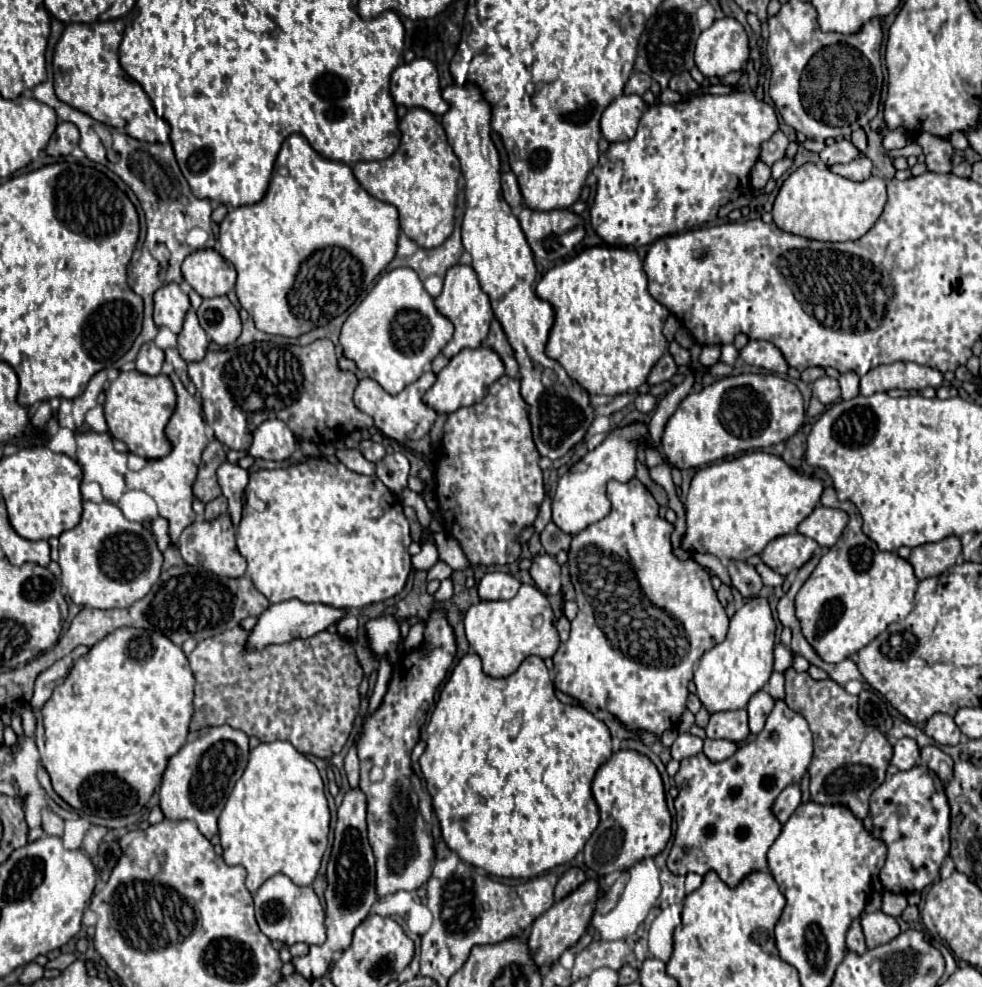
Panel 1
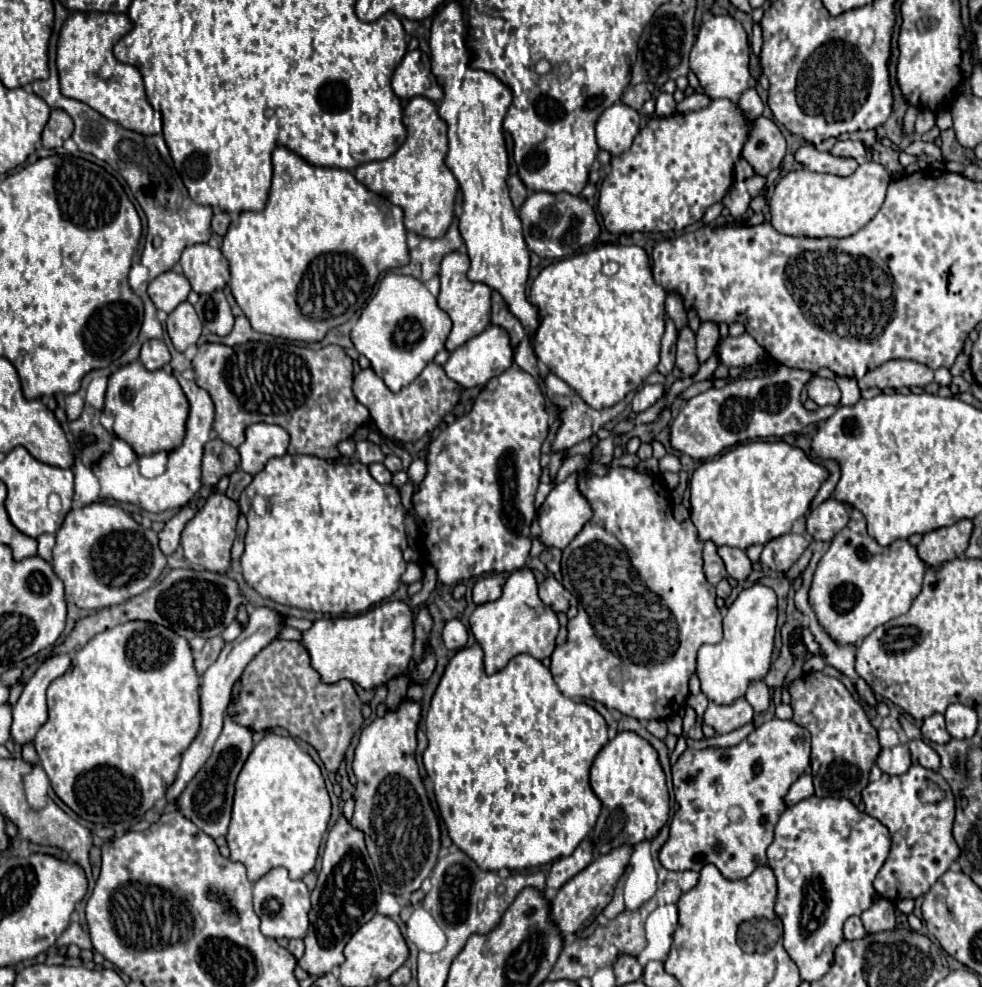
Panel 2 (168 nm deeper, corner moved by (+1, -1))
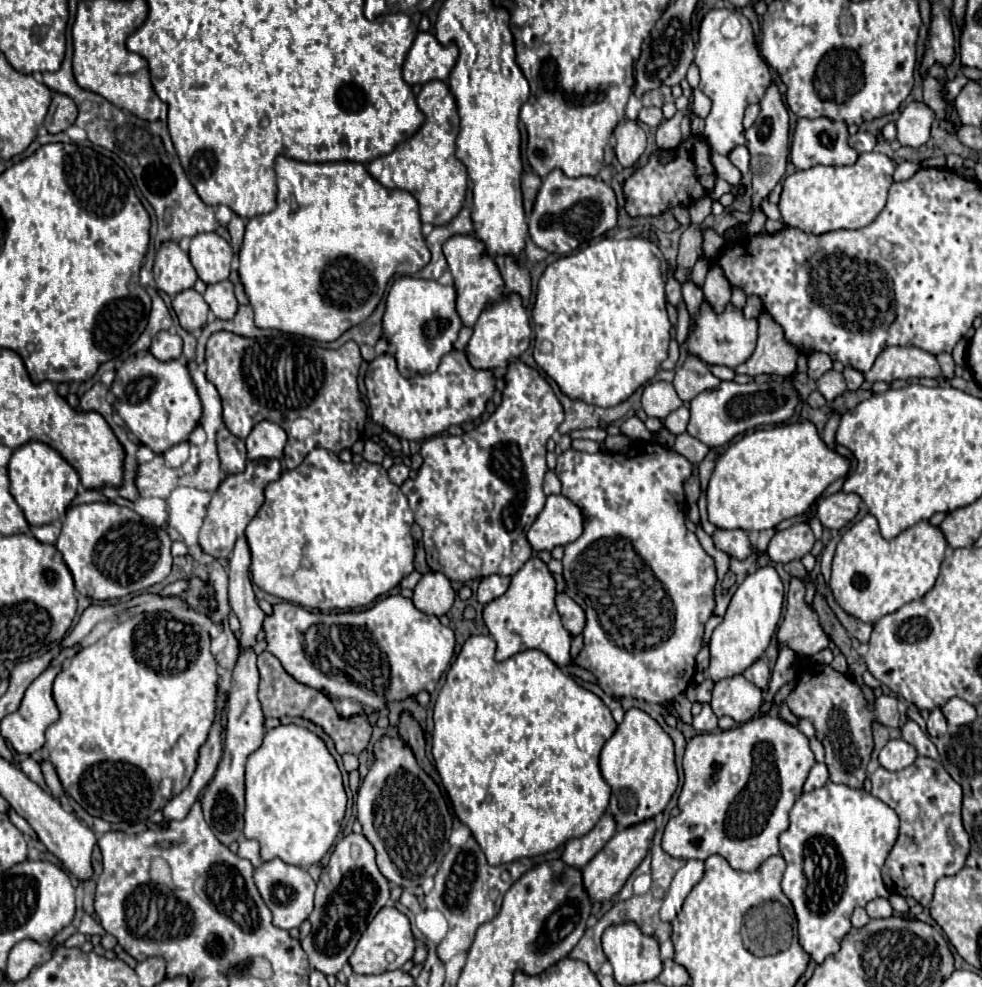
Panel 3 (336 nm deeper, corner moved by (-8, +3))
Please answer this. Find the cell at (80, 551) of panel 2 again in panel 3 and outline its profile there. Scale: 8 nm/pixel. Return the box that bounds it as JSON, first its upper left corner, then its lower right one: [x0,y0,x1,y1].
[55,503,173,601]

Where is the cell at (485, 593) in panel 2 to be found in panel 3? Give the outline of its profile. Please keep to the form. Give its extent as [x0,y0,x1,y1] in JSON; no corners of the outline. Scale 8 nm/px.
[477,575,511,605]

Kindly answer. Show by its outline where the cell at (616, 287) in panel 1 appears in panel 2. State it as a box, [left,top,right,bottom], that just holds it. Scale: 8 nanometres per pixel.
[530,243,666,409]

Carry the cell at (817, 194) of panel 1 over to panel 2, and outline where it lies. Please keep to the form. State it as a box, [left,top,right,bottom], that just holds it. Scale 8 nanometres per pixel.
[770,161,890,237]

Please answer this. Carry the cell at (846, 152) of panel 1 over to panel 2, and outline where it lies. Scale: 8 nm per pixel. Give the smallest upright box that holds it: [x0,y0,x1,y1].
[832,141,867,163]

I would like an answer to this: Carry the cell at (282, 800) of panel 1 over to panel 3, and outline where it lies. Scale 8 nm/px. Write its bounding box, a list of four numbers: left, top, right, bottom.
[245,725,347,869]

